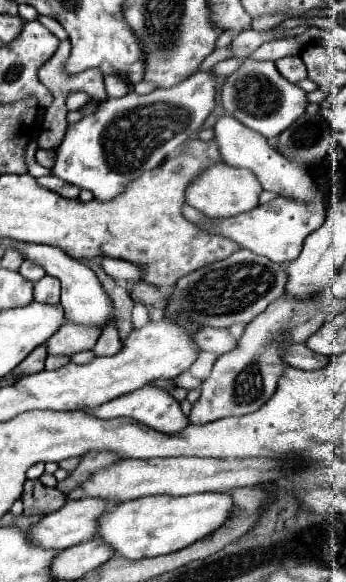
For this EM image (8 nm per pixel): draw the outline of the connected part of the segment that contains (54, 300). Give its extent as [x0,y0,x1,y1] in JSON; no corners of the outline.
[35,275,61,305]

